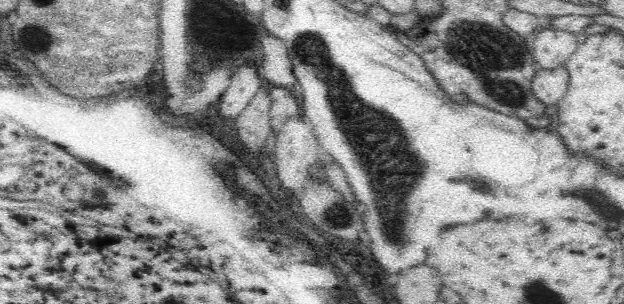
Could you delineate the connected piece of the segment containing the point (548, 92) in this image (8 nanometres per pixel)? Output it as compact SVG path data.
M565 65L556 69L542 69L537 67L531 81L531 90L544 105L557 104L567 92L569 73Z

